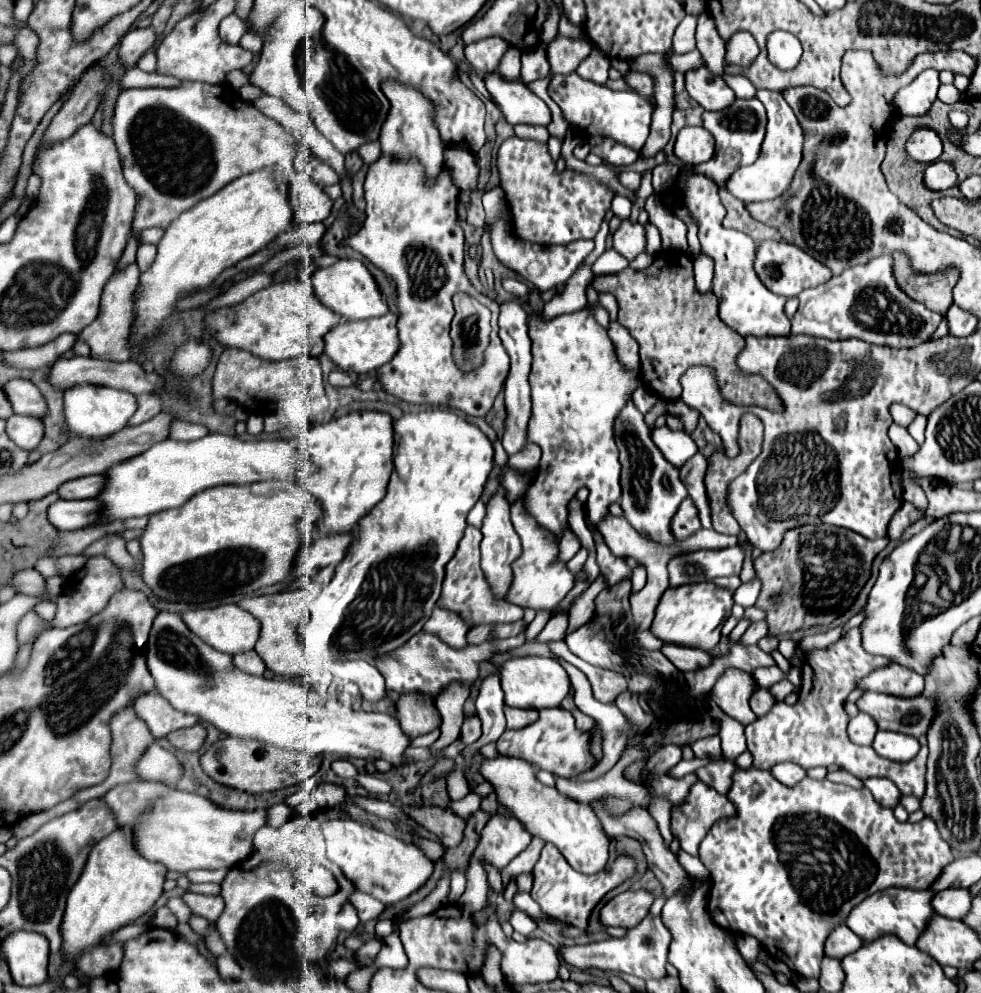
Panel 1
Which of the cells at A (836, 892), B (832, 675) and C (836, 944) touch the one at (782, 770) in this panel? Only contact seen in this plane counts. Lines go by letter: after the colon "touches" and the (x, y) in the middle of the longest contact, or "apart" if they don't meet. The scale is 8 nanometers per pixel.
A: touches (783, 783)
B: touches (789, 762)
C: apart

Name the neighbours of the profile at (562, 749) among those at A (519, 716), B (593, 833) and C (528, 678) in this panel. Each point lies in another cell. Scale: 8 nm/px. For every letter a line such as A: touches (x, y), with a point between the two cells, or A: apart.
A: touches (525, 726)
B: touches (520, 758)
C: touches (548, 707)

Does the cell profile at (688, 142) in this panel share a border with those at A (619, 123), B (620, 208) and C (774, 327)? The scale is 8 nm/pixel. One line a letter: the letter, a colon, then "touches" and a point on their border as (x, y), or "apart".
A: apart
B: apart
C: touches (689, 166)

